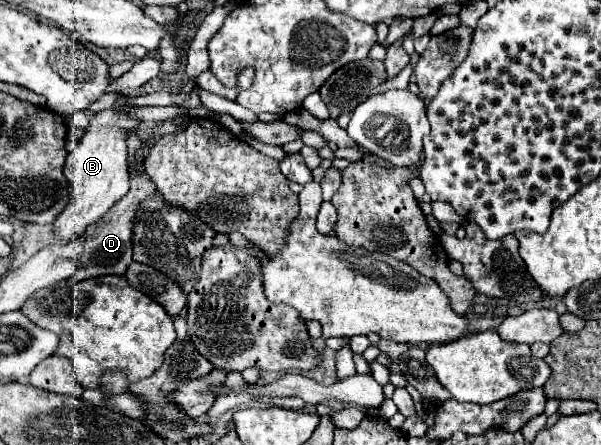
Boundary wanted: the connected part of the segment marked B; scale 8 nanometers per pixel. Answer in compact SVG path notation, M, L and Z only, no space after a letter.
M117 108L99 112L91 126L87 128L83 140L77 144L77 150L67 156L65 176L73 186L73 200L53 222L53 244L65 246L75 238L81 238L87 226L103 218L103 214L127 194L129 170L127 170L127 132L135 132L139 120L135 116L119 116Z

